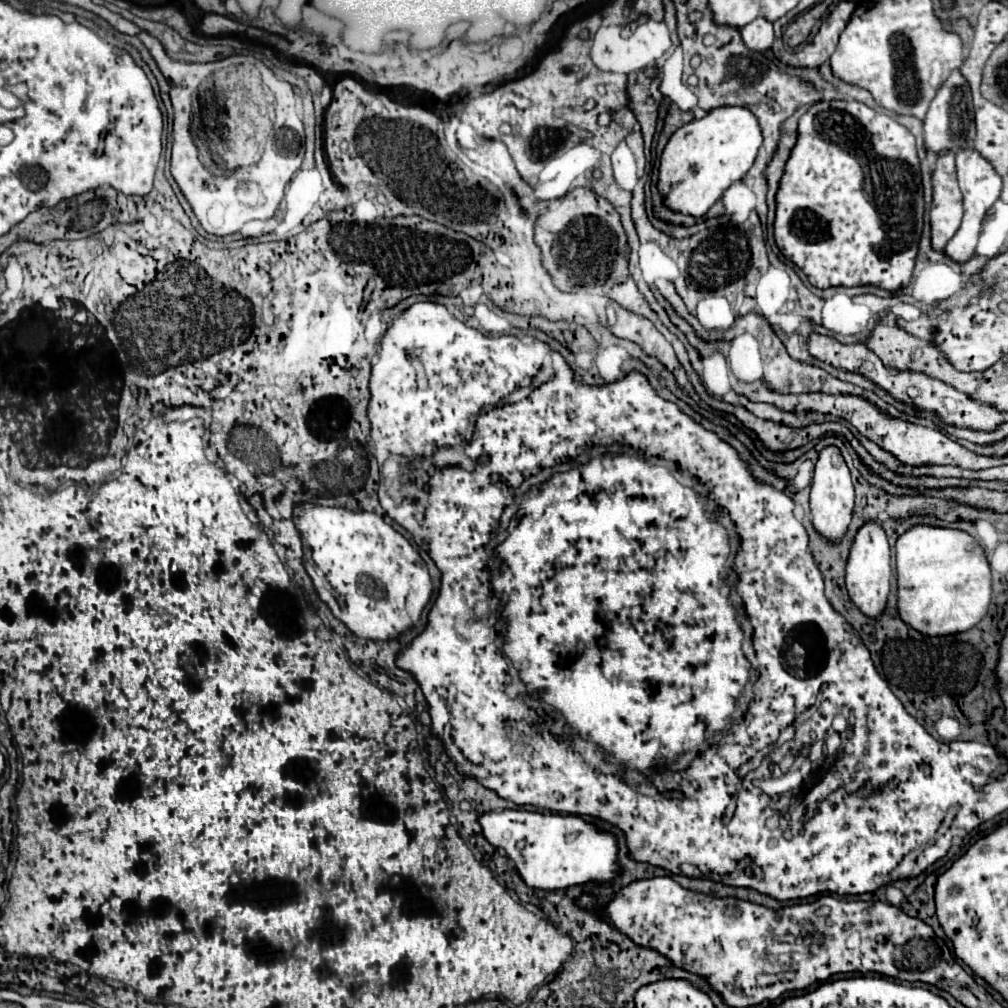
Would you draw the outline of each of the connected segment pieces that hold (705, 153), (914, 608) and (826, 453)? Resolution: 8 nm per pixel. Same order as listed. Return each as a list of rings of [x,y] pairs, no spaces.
[[[720,106],[704,118],[680,126],[668,140],[660,160],[658,188],[662,194],[668,194],[664,204],[682,214],[704,216],[730,184],[746,176],[758,158],[760,146],[762,128],[750,108]]]
[[[918,524],[896,540],[898,612],[914,630],[944,636],[970,630],[988,612],[992,598],[990,564],[982,546],[964,530]]]
[[[826,446],[816,460],[814,468],[814,480],[812,480],[812,492],[810,492],[810,510],[812,510],[812,522],[816,530],[832,540],[838,542],[848,530],[850,518],[852,518],[852,508],[854,508],[854,486],[850,478],[850,470],[836,446]]]

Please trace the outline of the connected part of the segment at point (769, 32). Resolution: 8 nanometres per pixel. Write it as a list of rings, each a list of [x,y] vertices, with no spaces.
[[[758,16],[750,24],[746,24],[742,30],[742,40],[750,50],[768,50],[774,42],[774,28],[772,22],[764,16]]]

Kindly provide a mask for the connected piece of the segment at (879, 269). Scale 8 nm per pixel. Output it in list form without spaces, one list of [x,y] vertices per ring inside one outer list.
[[[822,100],[810,106],[810,110],[800,118],[798,126],[798,144],[794,146],[790,160],[786,162],[784,178],[776,196],[776,222],[774,222],[774,238],[786,258],[790,258],[810,280],[816,288],[830,288],[830,286],[860,286],[860,284],[874,284],[882,290],[896,292],[908,286],[914,270],[914,258],[918,252],[920,232],[922,232],[922,216],[924,216],[924,198],[922,198],[922,182],[920,182],[920,160],[916,154],[914,136],[890,118],[884,112],[872,110],[862,102],[856,100]]]

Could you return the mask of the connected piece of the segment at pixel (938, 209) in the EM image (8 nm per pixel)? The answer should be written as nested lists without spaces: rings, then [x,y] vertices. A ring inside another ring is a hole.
[[[952,150],[940,154],[936,170],[932,174],[932,186],[934,186],[934,202],[930,210],[932,248],[942,250],[948,244],[948,240],[956,234],[964,212]]]

